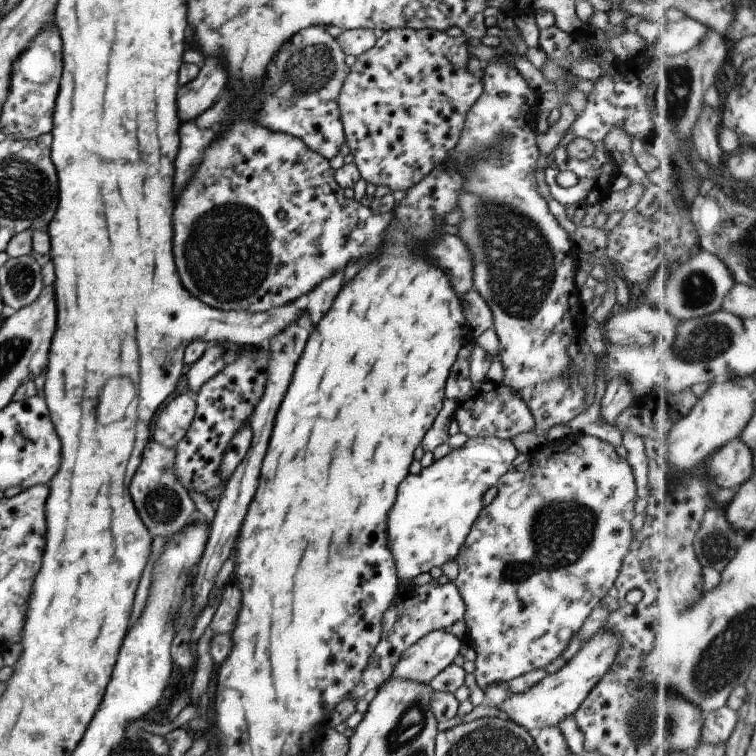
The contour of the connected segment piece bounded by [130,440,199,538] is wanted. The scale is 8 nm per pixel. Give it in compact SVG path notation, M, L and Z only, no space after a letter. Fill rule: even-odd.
M151 440L144 450L142 466L138 468L130 484L130 494L138 510L138 516L142 518L142 522L146 524L153 538L172 536L184 528L186 523L198 518L199 511L188 495L188 490L180 484L180 480L174 474L174 460L176 460L176 452L173 448L164 448L162 444L156 444Z

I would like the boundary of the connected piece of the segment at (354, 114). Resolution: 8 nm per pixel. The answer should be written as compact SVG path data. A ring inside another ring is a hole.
M410 27L394 28L379 33L376 44L368 52L364 52L356 58L356 62L350 67L350 72L344 80L344 84L338 96L338 110L340 111L340 120L344 129L345 142L348 144L350 154L354 157L353 163L358 168L362 179L368 184L376 186L387 186L391 192L404 191L418 184L430 170L434 170L438 164L442 164L447 155L458 144L466 115L474 106L474 103L483 93L483 78L475 76L468 70L468 62L474 58L468 46L468 37L464 34L459 37L450 37L445 31L420 29L414 30Z

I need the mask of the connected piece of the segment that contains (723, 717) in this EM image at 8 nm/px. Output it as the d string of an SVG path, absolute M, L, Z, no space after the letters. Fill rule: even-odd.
M729 704L707 716L701 746L704 744L716 744L716 746L727 744L734 736L739 720L739 711L730 708Z

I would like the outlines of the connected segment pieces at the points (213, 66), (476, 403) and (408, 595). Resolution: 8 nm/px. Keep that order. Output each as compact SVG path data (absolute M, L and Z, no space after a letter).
M206 58L200 74L178 90L178 116L180 120L196 120L216 102L226 89L228 74L226 66L218 58Z
M490 379L474 383L466 396L456 400L454 418L460 427L459 432L471 438L498 437L512 440L522 432L534 430L534 416L521 396L504 383L497 383Z
M448 581L445 584L424 583L423 585L414 584L412 587L398 590L392 606L386 610L382 616L382 636L378 646L368 661L368 666L362 672L362 680L358 686L346 696L345 700L354 700L361 705L383 684L388 680L400 657L409 646L414 646L420 638L437 630L446 630L452 624L462 620L466 606L458 587L454 581Z

